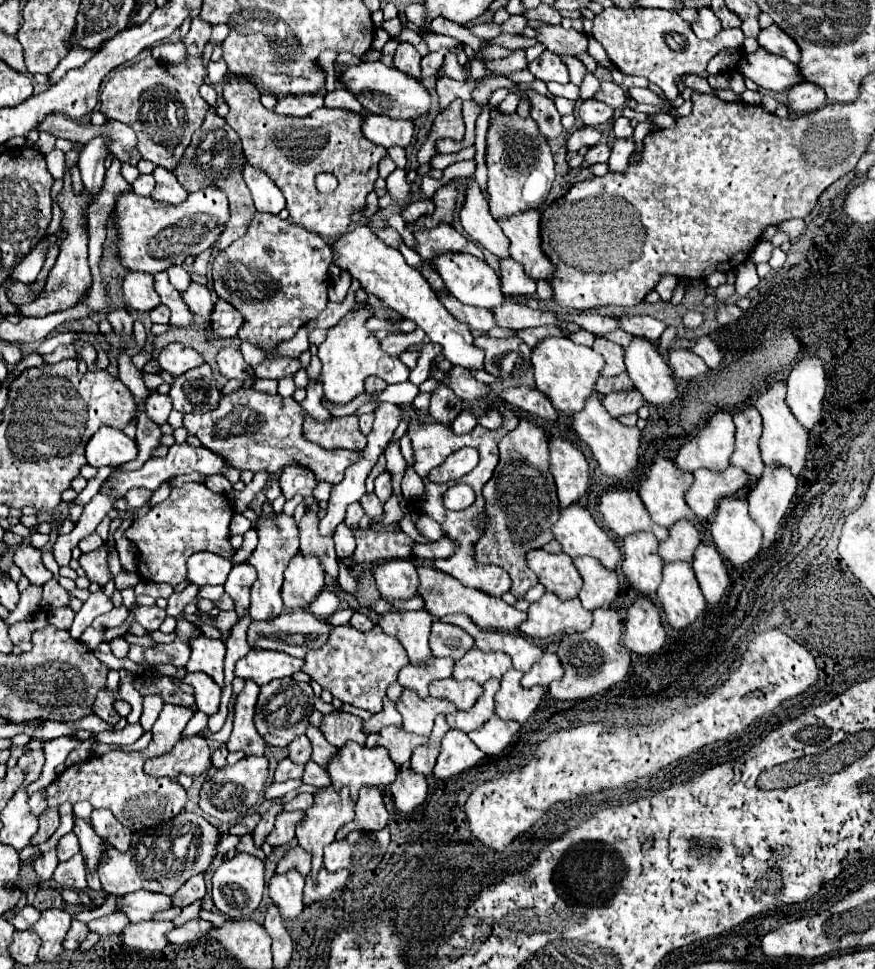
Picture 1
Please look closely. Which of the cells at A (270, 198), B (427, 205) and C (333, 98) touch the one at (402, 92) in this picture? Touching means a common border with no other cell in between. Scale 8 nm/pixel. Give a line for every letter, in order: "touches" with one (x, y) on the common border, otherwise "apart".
A: apart
B: apart
C: touches (353, 94)

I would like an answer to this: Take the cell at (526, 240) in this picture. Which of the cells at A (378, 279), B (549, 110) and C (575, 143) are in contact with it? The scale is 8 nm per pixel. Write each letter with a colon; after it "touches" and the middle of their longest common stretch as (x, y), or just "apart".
A: apart
B: apart
C: apart

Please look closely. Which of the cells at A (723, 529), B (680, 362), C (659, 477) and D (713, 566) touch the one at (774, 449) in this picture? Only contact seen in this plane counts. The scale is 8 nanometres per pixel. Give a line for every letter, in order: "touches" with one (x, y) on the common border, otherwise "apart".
A: apart
B: apart
C: apart
D: apart

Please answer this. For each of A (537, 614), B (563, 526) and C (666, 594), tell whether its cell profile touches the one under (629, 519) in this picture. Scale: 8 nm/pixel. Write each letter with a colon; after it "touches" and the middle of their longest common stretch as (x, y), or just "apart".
A: apart
B: touches (606, 528)
C: apart

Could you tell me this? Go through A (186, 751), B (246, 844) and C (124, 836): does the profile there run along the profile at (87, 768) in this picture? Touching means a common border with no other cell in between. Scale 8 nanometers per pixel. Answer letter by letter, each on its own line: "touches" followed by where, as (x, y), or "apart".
A: touches (153, 757)
B: apart
C: touches (115, 817)

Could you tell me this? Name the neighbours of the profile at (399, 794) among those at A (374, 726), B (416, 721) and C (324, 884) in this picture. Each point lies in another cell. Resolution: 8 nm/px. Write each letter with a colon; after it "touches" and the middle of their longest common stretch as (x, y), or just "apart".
A: apart
B: apart
C: apart

